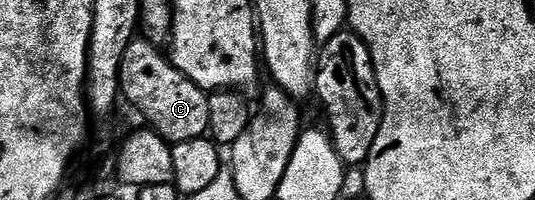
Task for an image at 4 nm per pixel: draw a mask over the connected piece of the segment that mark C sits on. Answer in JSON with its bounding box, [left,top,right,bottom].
[121,38,209,145]

